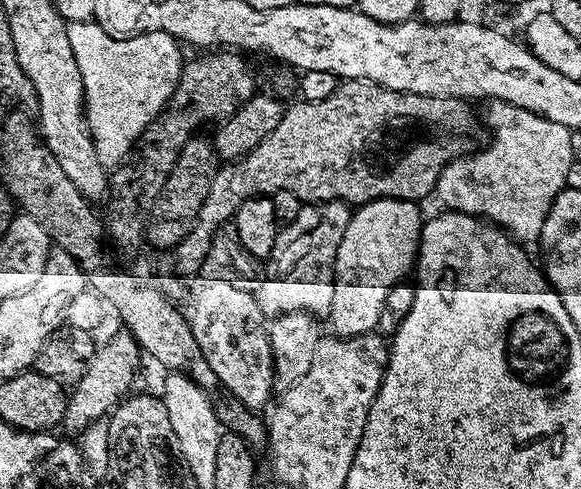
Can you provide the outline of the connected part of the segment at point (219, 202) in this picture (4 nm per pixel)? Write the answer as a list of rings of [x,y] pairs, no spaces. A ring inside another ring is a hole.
[[[346,80],[324,100],[298,102],[285,109],[278,126],[250,154],[217,169],[190,234],[177,245],[188,250],[210,250],[214,234],[235,217],[243,202],[257,196],[271,196],[279,190],[295,193],[302,204],[340,200],[356,208],[379,198],[419,203],[433,195],[438,178],[453,155],[453,145],[444,136],[436,138],[440,141],[438,144],[414,148],[410,172],[394,172],[394,178],[376,178],[366,172],[360,152],[364,140],[389,119],[413,116],[426,122],[442,123],[445,117],[437,107],[436,98],[403,94],[366,80]]]

